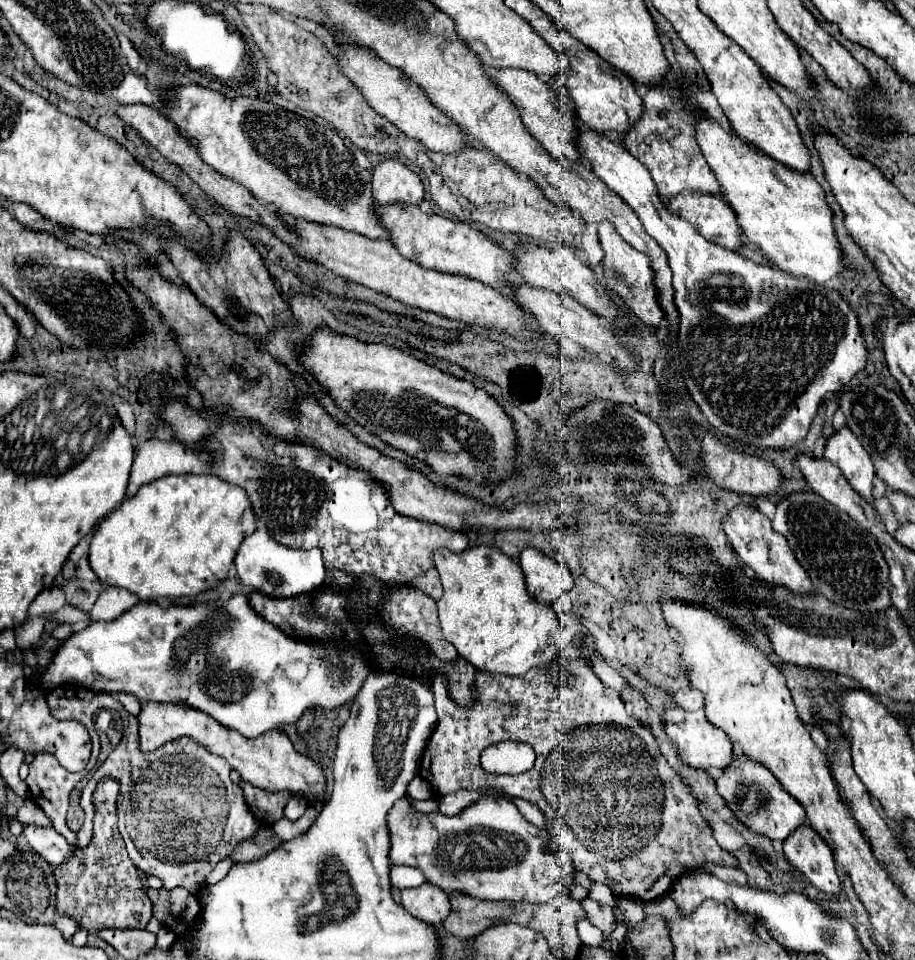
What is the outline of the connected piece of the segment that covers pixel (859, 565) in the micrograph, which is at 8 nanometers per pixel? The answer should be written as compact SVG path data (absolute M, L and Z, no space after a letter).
M796 492L776 502L776 514L774 514L772 526L778 534L782 534L788 540L796 560L808 572L812 580L812 590L816 594L820 592L828 600L860 612L880 612L892 606L892 600L890 600L892 584L888 580L888 562L884 558L884 552L880 550L880 544L876 542L876 538L872 538L868 530L860 530L860 524L852 522L848 514L844 514L842 510L836 510L836 506L828 504L824 498L820 498L814 492Z

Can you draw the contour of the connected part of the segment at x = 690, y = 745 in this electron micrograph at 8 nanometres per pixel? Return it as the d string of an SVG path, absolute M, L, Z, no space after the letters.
M670 706L664 710L664 732L666 736L678 744L676 750L678 750L678 756L682 758L682 762L694 766L694 768L700 768L700 770L706 770L706 772L712 772L712 776L716 778L722 768L726 768L732 760L732 742L730 738L724 734L724 730L720 730L718 726L712 726L712 722L708 722L704 710L694 710L694 712L688 712L684 710L682 706Z

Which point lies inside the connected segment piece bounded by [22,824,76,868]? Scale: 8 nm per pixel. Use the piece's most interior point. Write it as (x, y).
(50, 845)

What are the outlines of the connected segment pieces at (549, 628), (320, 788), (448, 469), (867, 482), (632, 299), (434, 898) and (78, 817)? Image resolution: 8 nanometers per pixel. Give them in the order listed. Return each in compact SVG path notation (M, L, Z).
M474 546L464 552L450 552L448 548L440 548L434 552L434 564L440 572L444 596L438 600L438 616L442 624L444 638L454 644L458 654L466 658L476 670L490 672L490 674L508 674L508 676L522 676L530 668L546 668L546 666L560 666L560 682L568 682L562 676L566 672L570 660L590 662L592 656L598 656L594 644L594 636L582 624L582 620L570 612L558 616L552 604L536 602L526 592L524 574L518 562L510 560L502 550L490 546Z
M140 700L140 714L138 714L138 734L140 734L140 750L142 752L152 752L160 746L164 746L170 740L188 736L194 742L200 742L208 752L218 754L228 760L228 764L242 774L242 780L264 788L268 792L278 792L278 790L290 790L296 794L304 794L308 798L318 798L324 800L324 772L322 768L308 756L296 752L294 744L282 730L270 730L264 732L258 738L244 738L236 730L228 730L220 726L214 718L208 714L186 706L186 704L158 704L158 702L148 702Z
M328 328L316 330L312 348L300 356L304 368L328 390L336 404L348 412L370 434L376 434L394 448L424 460L440 474L460 474L476 484L502 482L514 466L514 430L512 420L496 404L492 396L476 388L472 382L452 378L434 366L428 366L414 356L386 344L364 344L350 336L340 336Z
M846 426L828 438L824 448L824 458L842 470L844 478L862 498L866 498L866 502L874 502L872 460L868 458L868 452L862 448L858 438Z
M600 222L598 238L604 246L604 276L608 288L616 292L644 324L658 326L664 320L664 310L658 302L658 290L654 286L654 270L648 262L648 256L628 246L628 242L624 242L620 234L616 234L616 228L610 222Z
M430 882L402 890L402 906L412 916L430 924L440 924L450 914L450 900L446 892L438 886L432 886Z
M80 782L70 794L70 810L68 810L68 826L70 830L80 830L84 824L84 810L80 806L80 794L86 782Z

